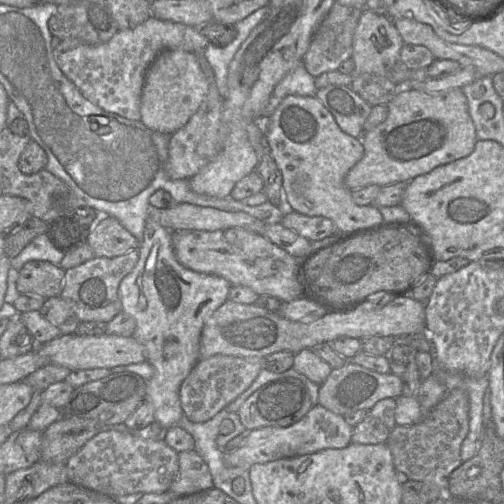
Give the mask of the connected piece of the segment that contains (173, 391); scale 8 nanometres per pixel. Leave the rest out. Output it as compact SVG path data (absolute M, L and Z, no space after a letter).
M147 218L143 241L138 249L139 258L134 269L127 274L118 287L122 311L135 319L134 337L144 348L146 361L154 368L153 377L146 382L145 400L153 406L155 421L164 428L178 425L185 415L181 407L180 386L200 359L200 339L208 317L225 301L231 284L224 278L194 272L182 266L176 259L172 232L151 218Z

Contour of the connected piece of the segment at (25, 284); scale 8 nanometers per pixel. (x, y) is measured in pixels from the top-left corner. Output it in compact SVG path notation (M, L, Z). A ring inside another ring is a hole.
M31 260L18 271L16 288L20 294L50 298L60 296L65 270L49 261Z

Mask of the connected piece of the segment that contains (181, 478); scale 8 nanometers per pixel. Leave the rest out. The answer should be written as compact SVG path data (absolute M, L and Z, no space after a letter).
M184 451L178 453L179 472L169 491L176 497L195 494L214 487L207 464L198 453Z

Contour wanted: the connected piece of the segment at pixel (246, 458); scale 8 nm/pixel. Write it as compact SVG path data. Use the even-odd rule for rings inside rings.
M317 404L298 422L288 427L263 427L247 431L243 444L234 452L225 453L224 463L227 467L249 469L254 464L312 454L325 449L340 449L351 443L353 427L342 415Z

